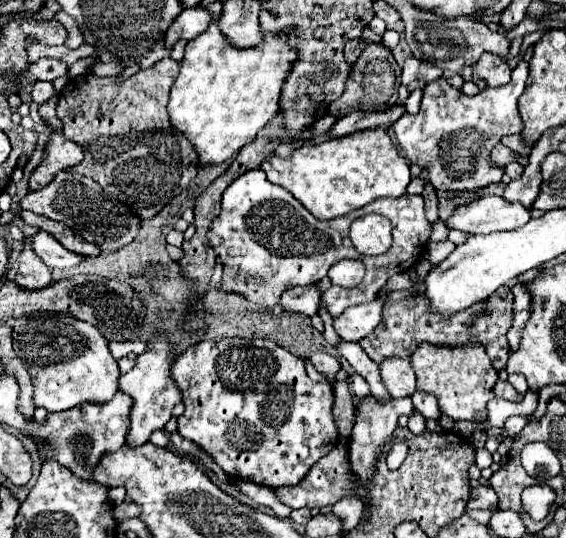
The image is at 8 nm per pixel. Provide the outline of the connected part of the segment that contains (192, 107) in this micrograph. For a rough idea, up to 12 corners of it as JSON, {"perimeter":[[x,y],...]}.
{"perimeter":[[287,32],[189,40],[167,112],[199,166],[279,112]]}

